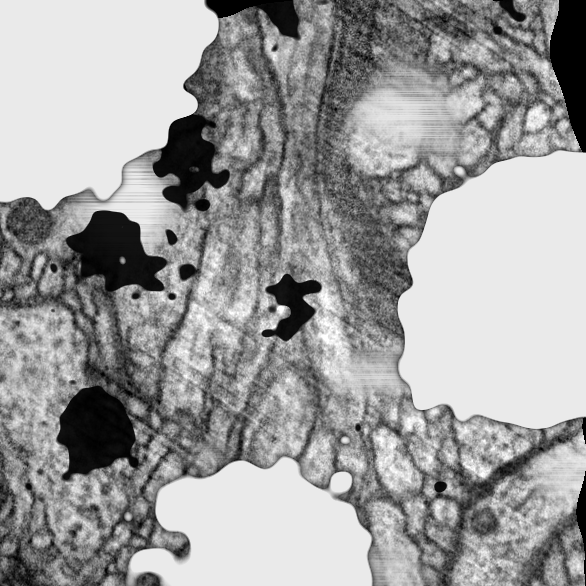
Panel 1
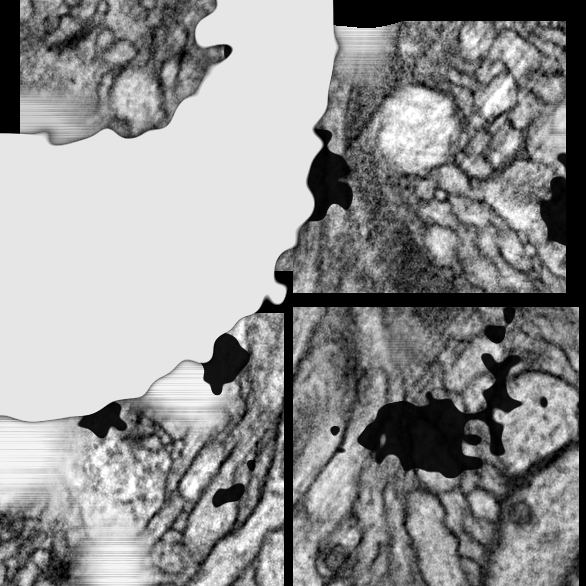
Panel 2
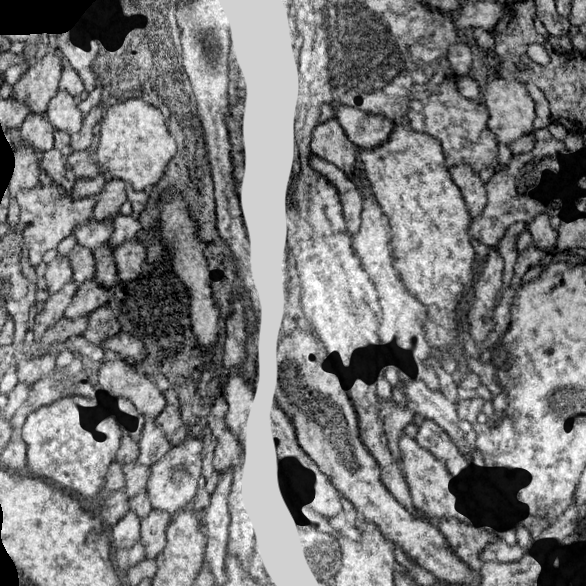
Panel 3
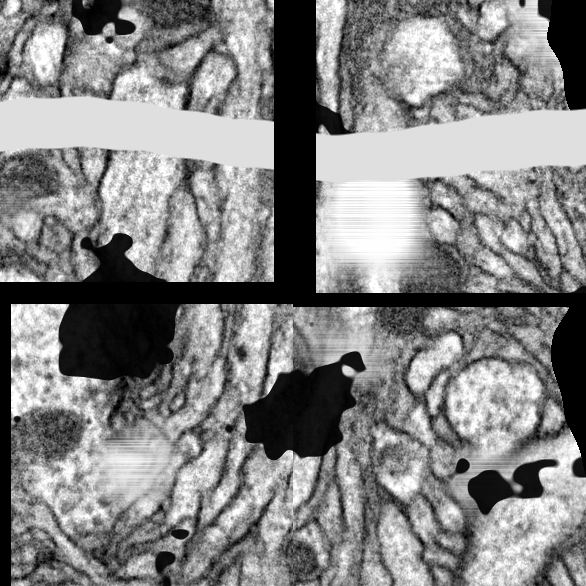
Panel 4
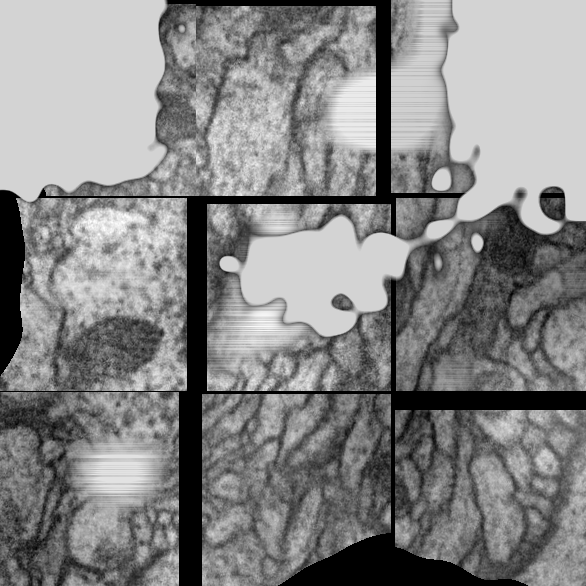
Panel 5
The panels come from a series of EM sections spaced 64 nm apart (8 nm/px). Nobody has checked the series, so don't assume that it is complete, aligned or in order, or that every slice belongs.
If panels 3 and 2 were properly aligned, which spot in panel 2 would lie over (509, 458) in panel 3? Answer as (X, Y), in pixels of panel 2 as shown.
(142, 482)

